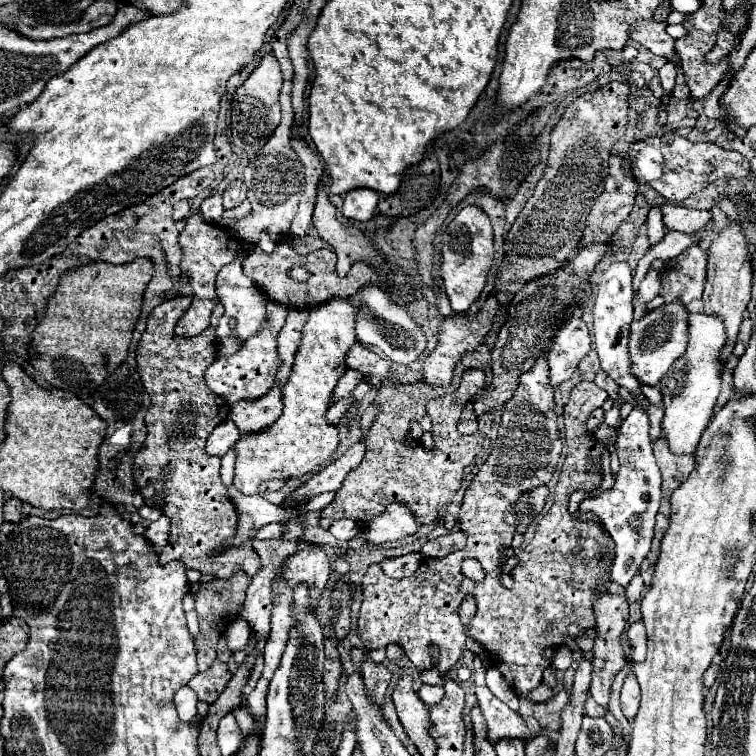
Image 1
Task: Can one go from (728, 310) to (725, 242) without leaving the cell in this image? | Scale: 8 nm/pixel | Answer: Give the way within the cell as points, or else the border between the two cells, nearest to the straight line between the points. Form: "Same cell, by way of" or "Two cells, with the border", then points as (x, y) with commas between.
Same cell, by way of (725, 291)

